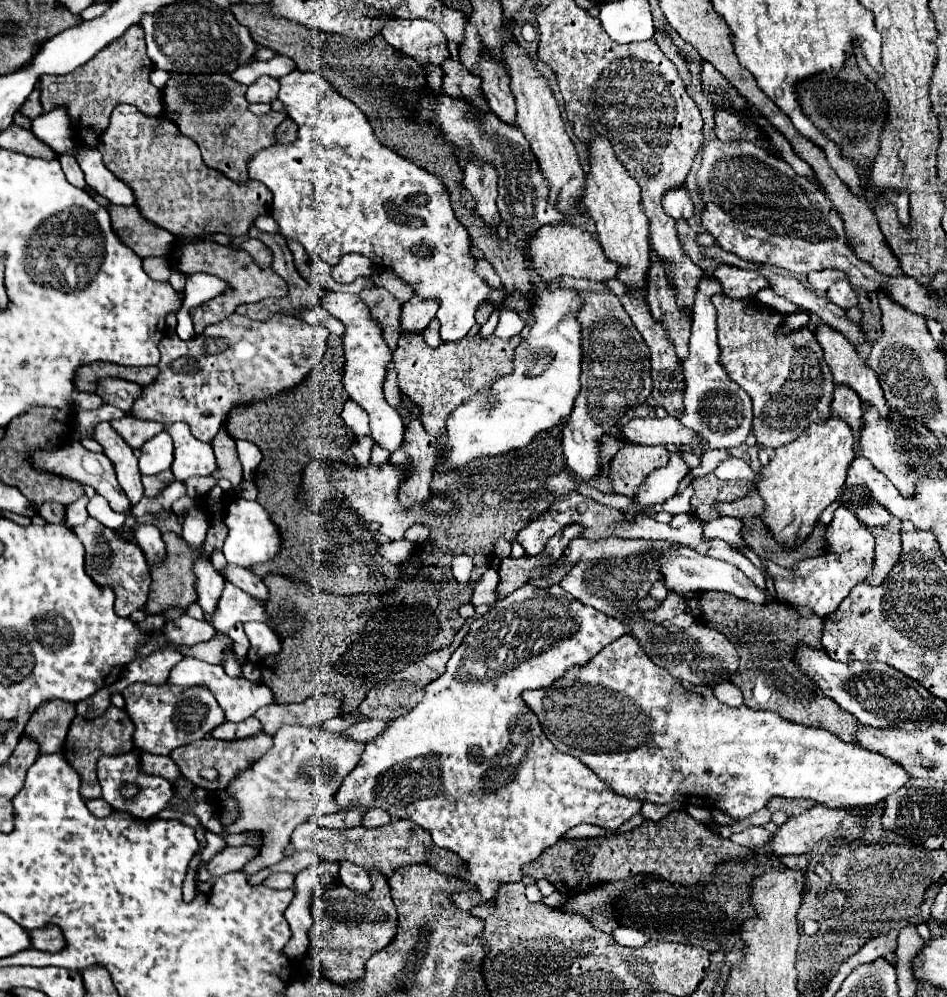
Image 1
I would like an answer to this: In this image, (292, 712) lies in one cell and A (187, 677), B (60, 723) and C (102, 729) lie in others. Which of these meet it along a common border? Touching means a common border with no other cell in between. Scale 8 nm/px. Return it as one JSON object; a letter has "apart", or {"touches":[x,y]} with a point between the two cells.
{"A":{"touches":[261,707]},"B":"apart","C":"apart"}

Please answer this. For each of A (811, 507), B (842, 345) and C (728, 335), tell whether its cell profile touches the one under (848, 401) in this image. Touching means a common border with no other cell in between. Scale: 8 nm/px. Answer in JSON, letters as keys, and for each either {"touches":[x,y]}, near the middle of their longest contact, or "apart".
{"A":{"touches":[845,422]},"B":{"touches":[854,392]},"C":{"touches":[831,399]}}

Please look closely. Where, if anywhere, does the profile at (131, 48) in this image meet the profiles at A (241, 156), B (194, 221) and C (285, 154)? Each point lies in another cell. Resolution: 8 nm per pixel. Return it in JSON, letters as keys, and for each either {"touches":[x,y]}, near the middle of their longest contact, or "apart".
{"A":{"touches":[162,102]},"B":{"touches":[134,107]},"C":"apart"}

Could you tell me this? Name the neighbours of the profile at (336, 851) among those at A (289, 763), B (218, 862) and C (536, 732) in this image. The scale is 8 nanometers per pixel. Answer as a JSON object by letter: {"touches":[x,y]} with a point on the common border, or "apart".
{"A":{"touches":[293,831]},"B":"apart","C":{"touches":[417,824]}}

